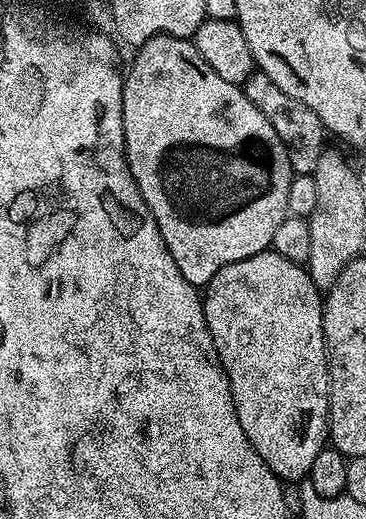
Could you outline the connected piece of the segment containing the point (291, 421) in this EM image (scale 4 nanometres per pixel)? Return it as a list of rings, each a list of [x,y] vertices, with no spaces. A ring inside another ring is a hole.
[[[268,251],[221,267],[205,286],[202,298],[205,323],[229,379],[237,419],[241,419],[249,443],[280,481],[302,482],[329,437],[327,341],[323,337],[321,291],[304,266]]]

